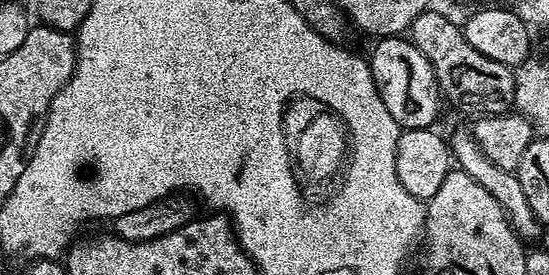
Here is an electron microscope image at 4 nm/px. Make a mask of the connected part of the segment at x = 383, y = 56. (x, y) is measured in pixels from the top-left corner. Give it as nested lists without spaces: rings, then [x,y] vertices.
[[[406,36],[380,38],[373,44],[374,51],[368,54],[372,80],[376,84],[376,92],[380,92],[380,100],[384,100],[384,108],[392,112],[392,120],[407,130],[433,127],[444,107],[444,99],[432,72],[432,64],[428,64],[424,52],[420,52],[420,48],[416,48]]]

